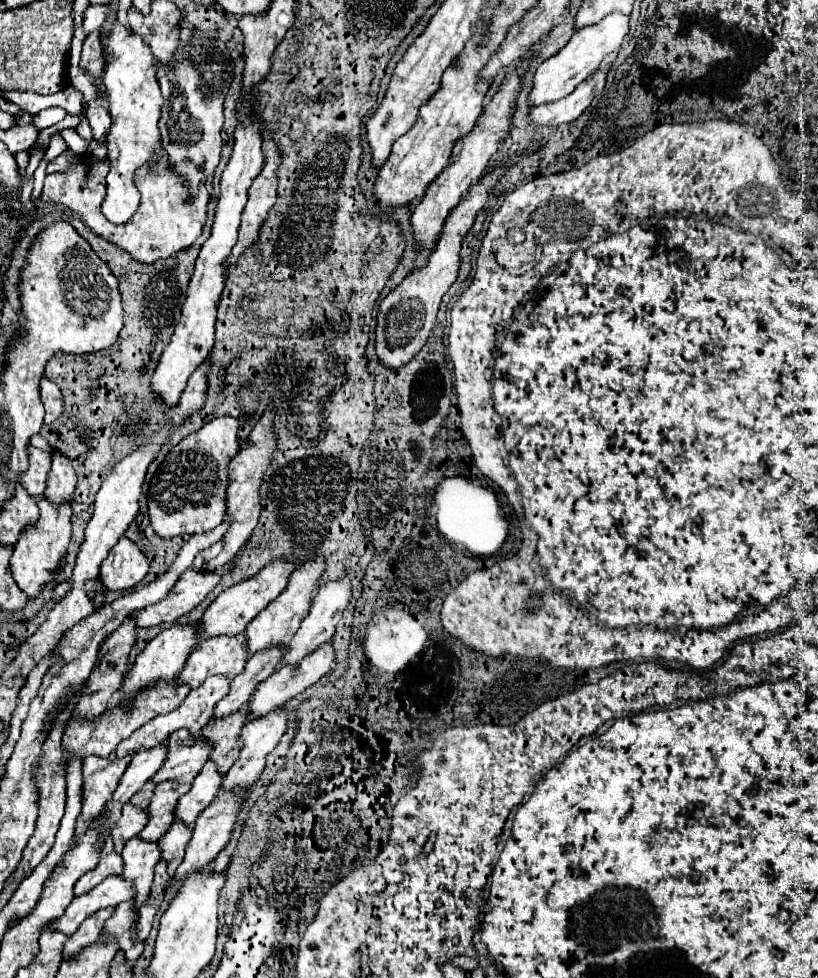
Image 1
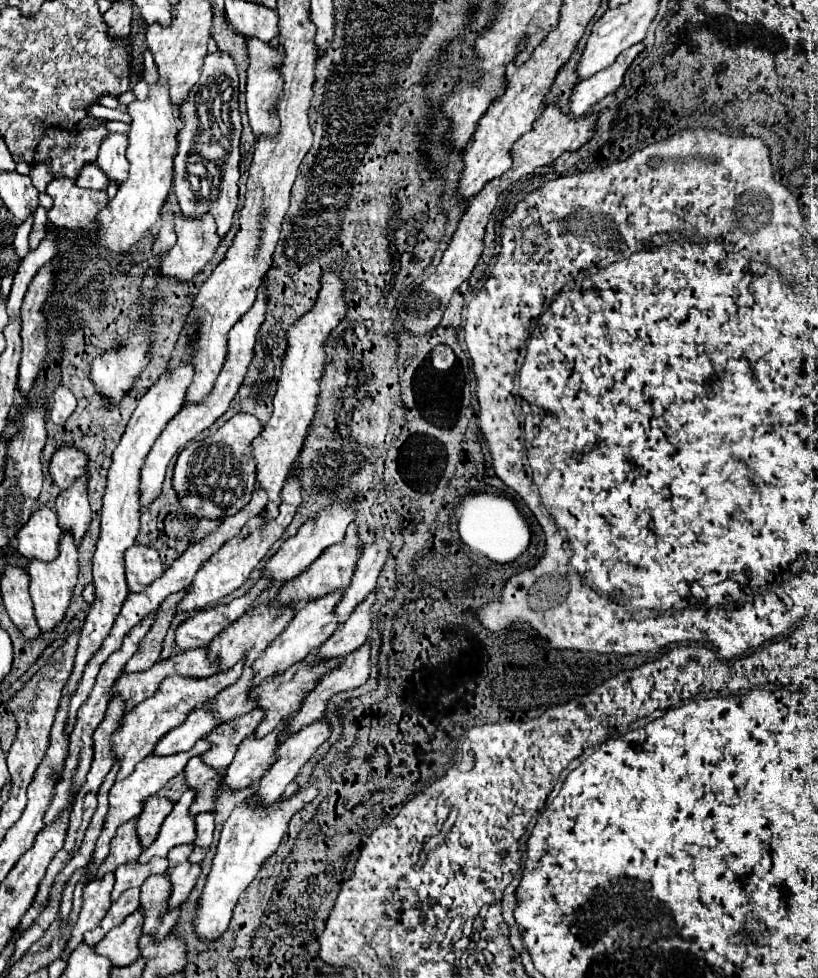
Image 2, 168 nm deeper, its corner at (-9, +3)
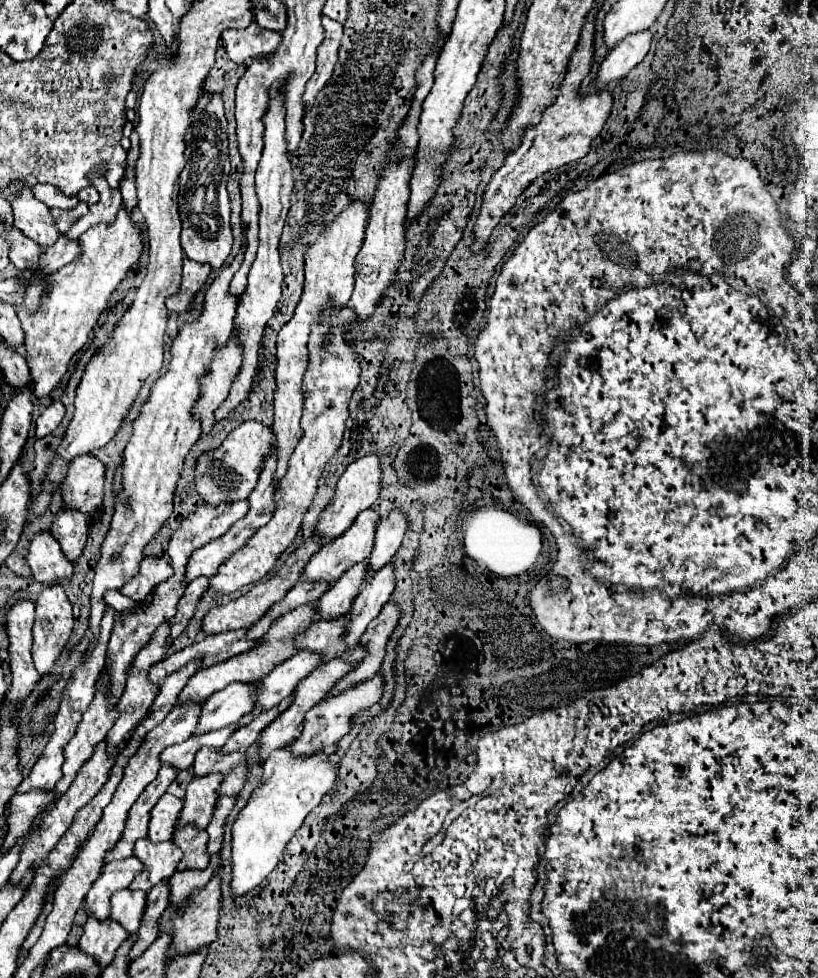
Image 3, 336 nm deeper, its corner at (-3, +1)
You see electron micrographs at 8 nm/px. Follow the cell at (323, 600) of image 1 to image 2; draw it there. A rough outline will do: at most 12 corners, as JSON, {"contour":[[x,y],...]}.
{"contour":[[391,544],[363,548],[355,576],[335,610],[341,624],[375,590]]}

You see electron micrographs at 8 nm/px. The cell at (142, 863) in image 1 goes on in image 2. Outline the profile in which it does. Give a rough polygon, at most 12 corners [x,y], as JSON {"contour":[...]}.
{"contour":[[189,788],[165,818],[157,840],[143,850],[139,862],[167,856],[177,844],[195,840]]}

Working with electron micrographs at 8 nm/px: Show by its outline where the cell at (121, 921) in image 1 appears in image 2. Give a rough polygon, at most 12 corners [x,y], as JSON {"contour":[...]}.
{"contour":[[157,874],[141,886],[145,934],[167,936],[181,906],[167,910],[169,876]]}

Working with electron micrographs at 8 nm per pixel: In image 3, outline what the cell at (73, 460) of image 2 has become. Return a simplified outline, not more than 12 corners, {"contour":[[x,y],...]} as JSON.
{"contour":[[91,454],[69,462],[63,502],[93,516],[103,500],[105,466]]}

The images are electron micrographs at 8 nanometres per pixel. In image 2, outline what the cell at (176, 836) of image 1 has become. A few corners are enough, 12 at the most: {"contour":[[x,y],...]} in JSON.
{"contour":[[197,814],[195,850],[189,860],[201,862],[213,842],[215,818]]}

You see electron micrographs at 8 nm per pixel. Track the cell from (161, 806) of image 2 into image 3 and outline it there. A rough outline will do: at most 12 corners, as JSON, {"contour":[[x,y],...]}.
{"contour":[[163,794],[151,810],[149,840],[171,840],[183,802]]}

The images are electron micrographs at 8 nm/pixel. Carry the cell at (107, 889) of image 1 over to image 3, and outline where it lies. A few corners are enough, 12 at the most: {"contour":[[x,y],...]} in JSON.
{"contour":[[135,842],[143,870],[131,890],[169,878],[183,852],[173,842]]}

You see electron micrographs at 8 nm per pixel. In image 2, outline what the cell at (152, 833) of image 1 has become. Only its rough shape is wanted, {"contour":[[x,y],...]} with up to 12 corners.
{"contour":[[199,756],[185,768],[185,780],[197,788],[191,814],[211,812],[219,798],[221,772]]}

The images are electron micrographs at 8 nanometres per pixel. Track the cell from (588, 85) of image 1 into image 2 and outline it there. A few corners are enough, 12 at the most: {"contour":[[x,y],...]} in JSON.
{"contour":[[633,44],[617,60],[573,88],[575,118],[615,92],[631,62],[645,50]]}

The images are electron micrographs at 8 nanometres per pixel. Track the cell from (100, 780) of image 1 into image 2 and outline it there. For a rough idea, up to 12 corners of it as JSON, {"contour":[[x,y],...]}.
{"contour":[[245,660],[209,678],[165,678],[113,736],[127,778],[157,740],[235,684]]}

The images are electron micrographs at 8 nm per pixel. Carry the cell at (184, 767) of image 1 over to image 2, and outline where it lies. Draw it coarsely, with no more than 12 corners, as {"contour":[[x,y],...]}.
{"contour":[[255,708],[221,724],[207,736],[213,746],[201,758],[211,768],[225,770],[237,744],[265,720]]}

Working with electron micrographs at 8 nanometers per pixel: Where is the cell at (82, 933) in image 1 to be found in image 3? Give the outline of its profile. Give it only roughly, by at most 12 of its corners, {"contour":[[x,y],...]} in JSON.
{"contour":[[143,890],[111,896],[109,918],[129,934],[143,916]]}

